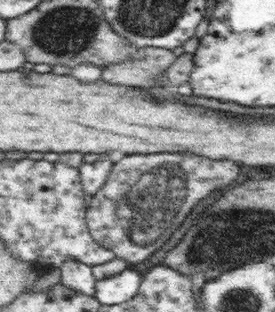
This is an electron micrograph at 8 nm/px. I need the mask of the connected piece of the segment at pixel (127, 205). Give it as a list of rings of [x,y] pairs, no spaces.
[[[136,154],[125,155],[114,163],[104,186],[92,195],[86,211],[86,222],[93,238],[116,257],[126,259],[130,267],[148,260],[148,257],[162,248],[173,232],[186,220],[192,208],[208,198],[212,190],[230,186],[238,180],[242,166],[236,162],[212,162],[210,158],[196,158],[192,154]]]

